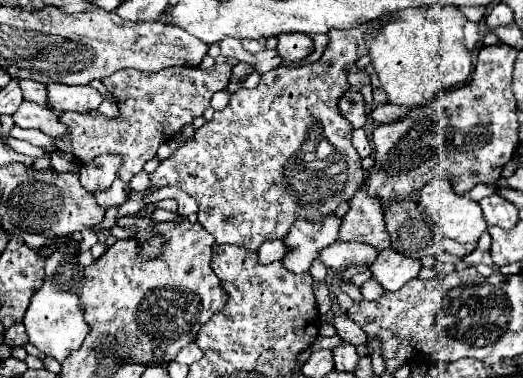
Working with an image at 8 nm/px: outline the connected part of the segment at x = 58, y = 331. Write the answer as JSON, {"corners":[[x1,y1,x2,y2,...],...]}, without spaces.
{"corners":[[54,252,46,260,46,276,44,284,34,292,30,306,24,314,26,334,30,344,34,344,40,352,54,356,62,362,72,350,76,350,88,334,88,324,82,318,82,302,78,300,78,288,82,288,82,280,86,266,78,262,78,256,66,256,66,252]]}

